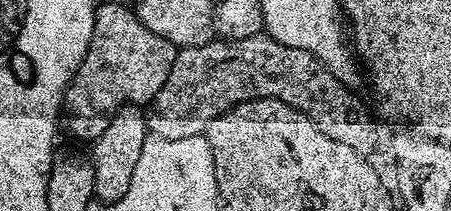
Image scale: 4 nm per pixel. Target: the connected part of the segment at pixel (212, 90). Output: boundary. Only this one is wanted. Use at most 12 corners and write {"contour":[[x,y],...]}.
{"contour":[[266,33],[177,50],[152,135],[201,134],[277,99],[368,153],[367,109],[310,53]]}

